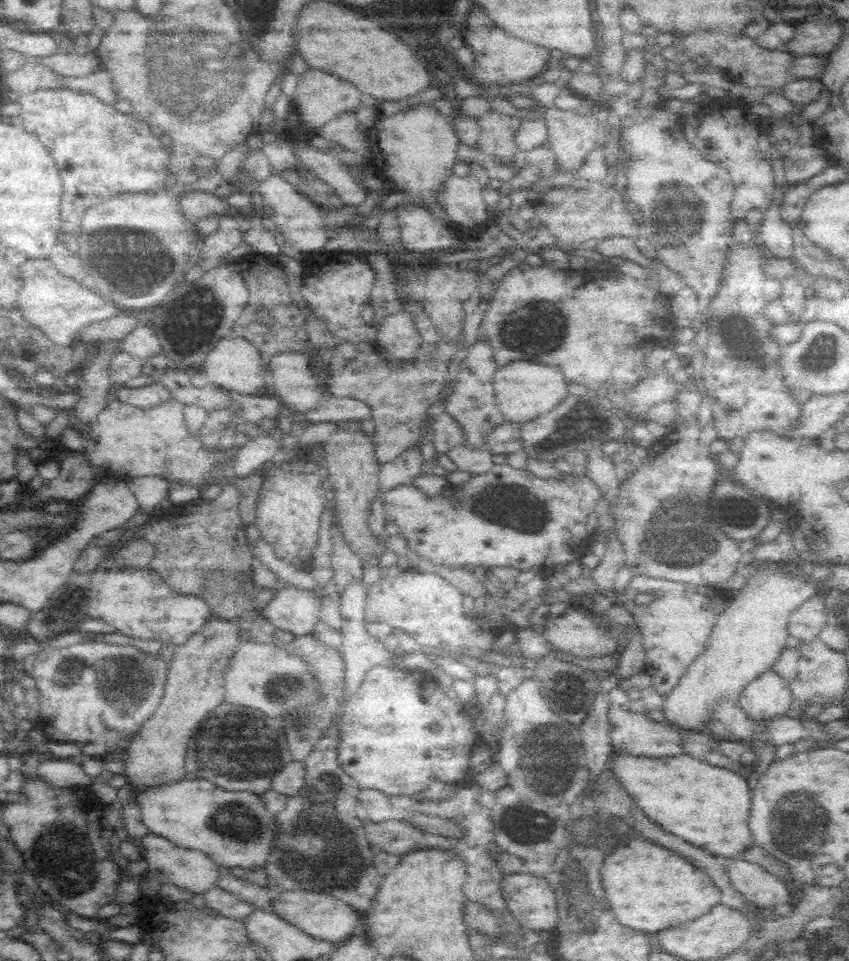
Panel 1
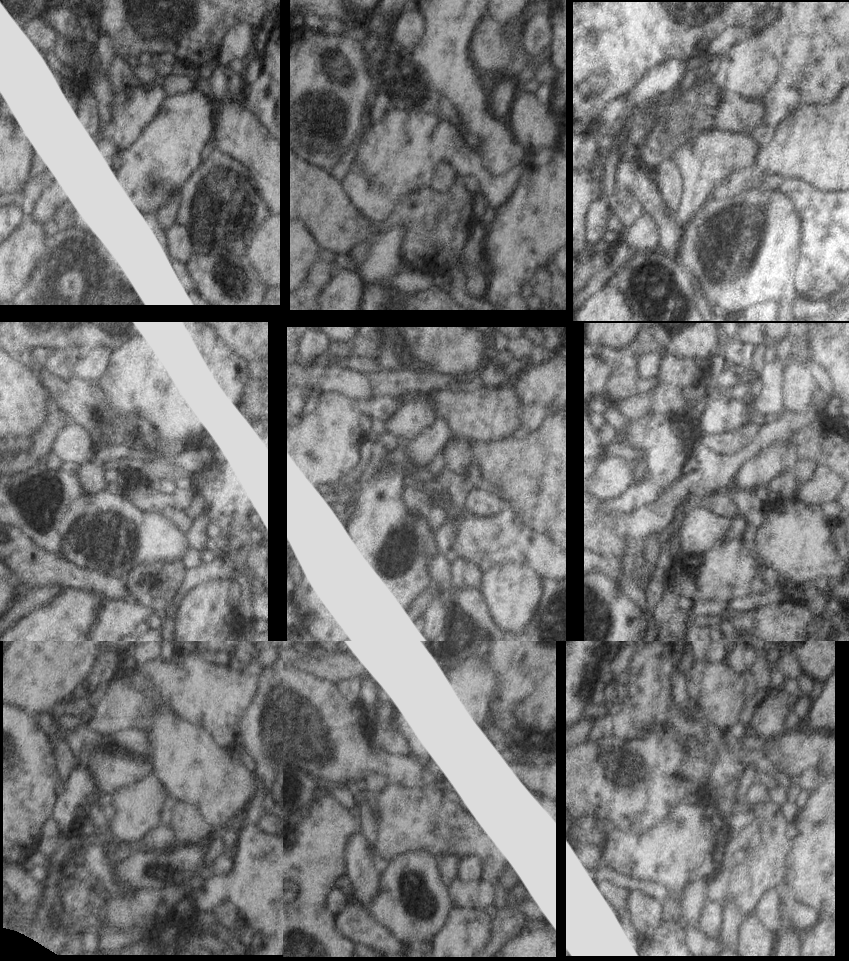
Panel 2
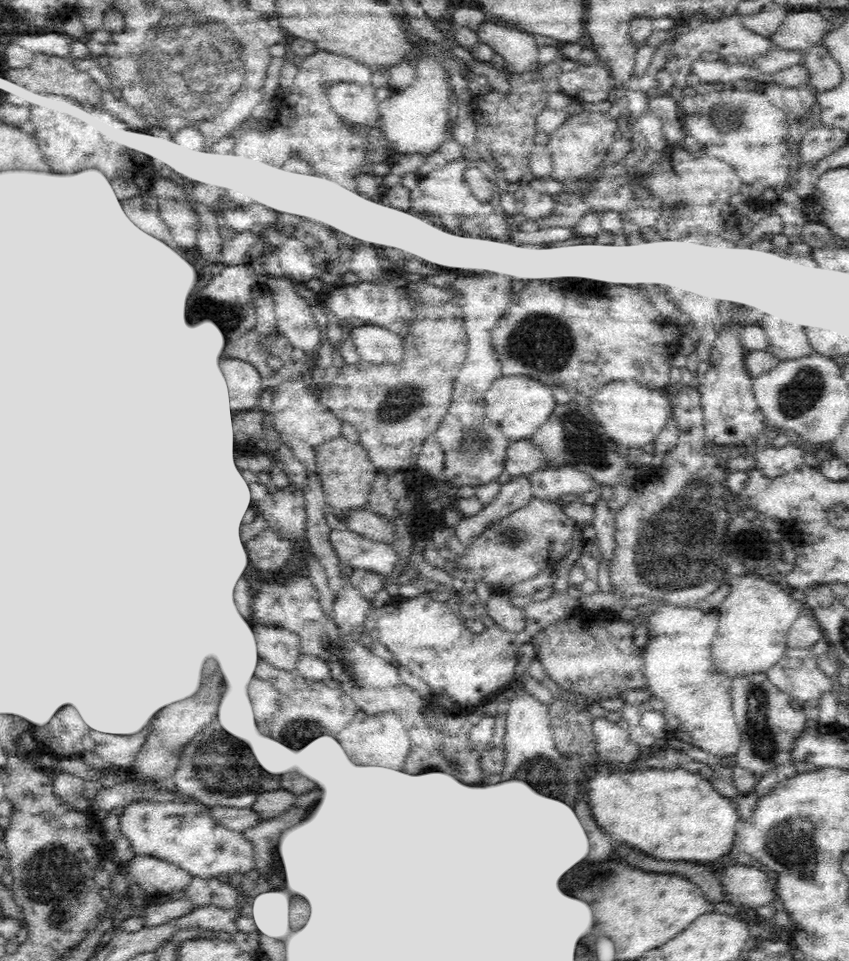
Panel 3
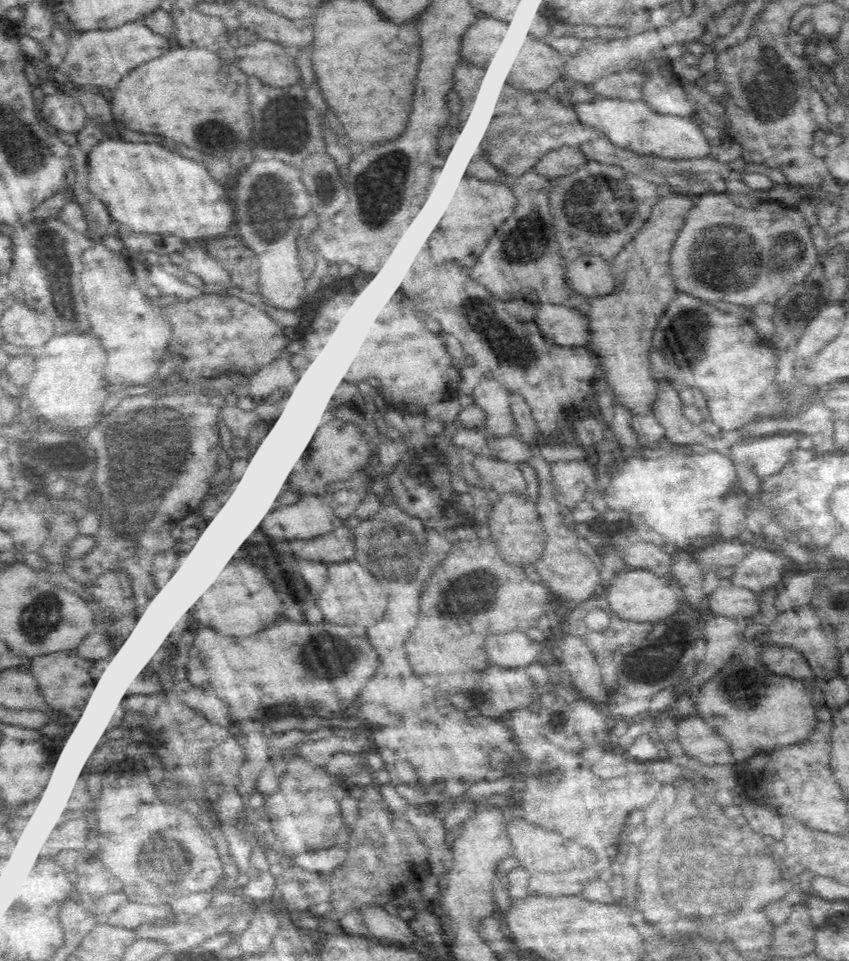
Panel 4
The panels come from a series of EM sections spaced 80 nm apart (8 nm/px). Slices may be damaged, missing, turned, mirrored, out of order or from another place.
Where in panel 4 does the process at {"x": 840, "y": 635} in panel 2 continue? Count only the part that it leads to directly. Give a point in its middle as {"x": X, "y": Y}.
{"x": 382, "y": 922}

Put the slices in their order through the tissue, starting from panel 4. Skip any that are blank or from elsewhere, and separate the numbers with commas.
4, 3, 2, 1

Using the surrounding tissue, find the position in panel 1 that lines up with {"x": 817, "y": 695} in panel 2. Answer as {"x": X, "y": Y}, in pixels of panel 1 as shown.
{"x": 556, "y": 48}

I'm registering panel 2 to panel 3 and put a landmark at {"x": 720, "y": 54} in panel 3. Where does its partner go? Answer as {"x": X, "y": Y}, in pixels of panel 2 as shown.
{"x": 752, "y": 851}

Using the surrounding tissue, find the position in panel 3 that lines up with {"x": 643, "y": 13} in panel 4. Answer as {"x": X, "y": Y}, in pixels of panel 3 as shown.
{"x": 171, "y": 958}

